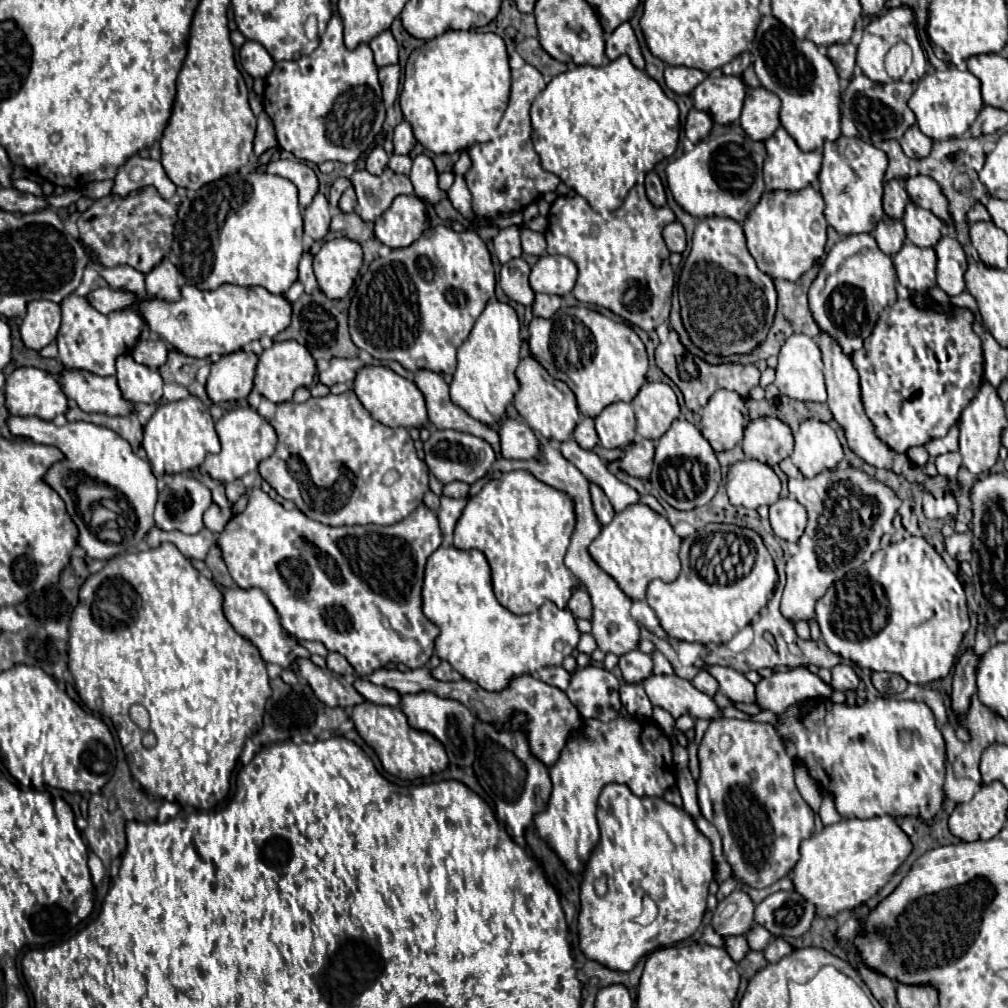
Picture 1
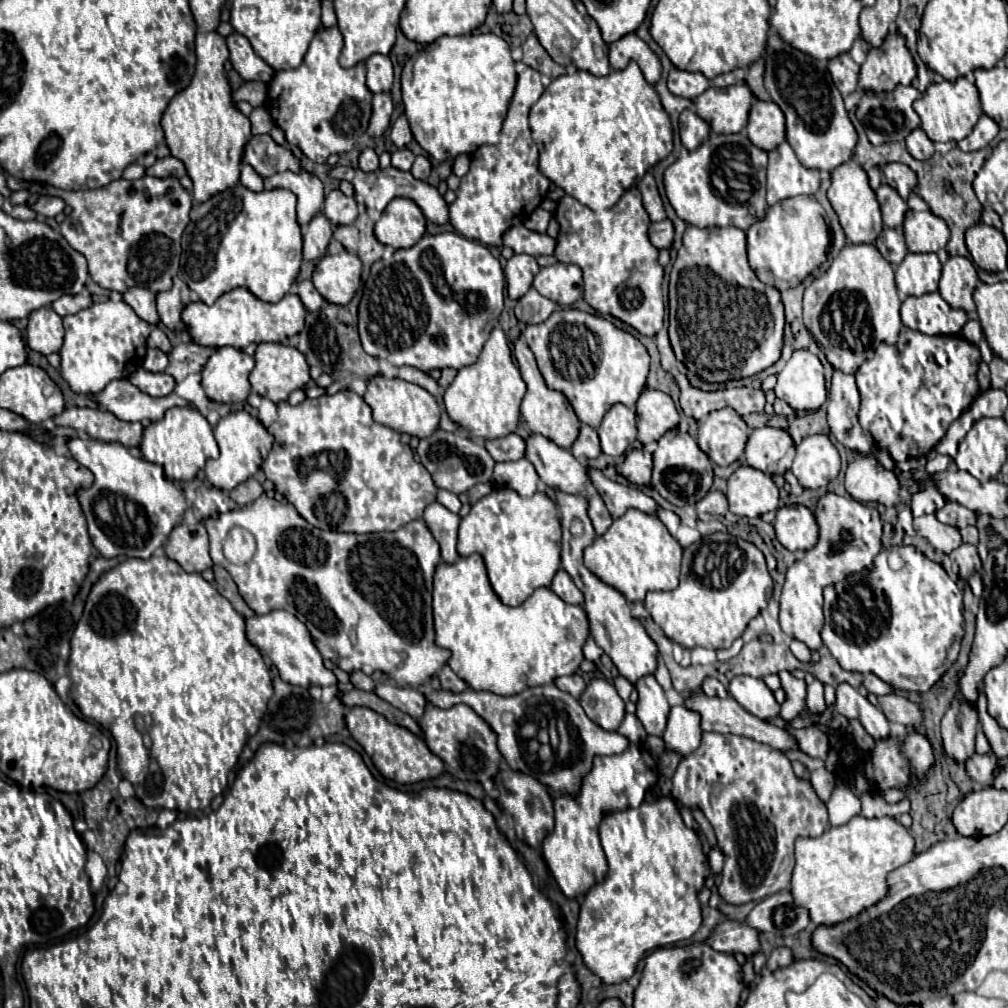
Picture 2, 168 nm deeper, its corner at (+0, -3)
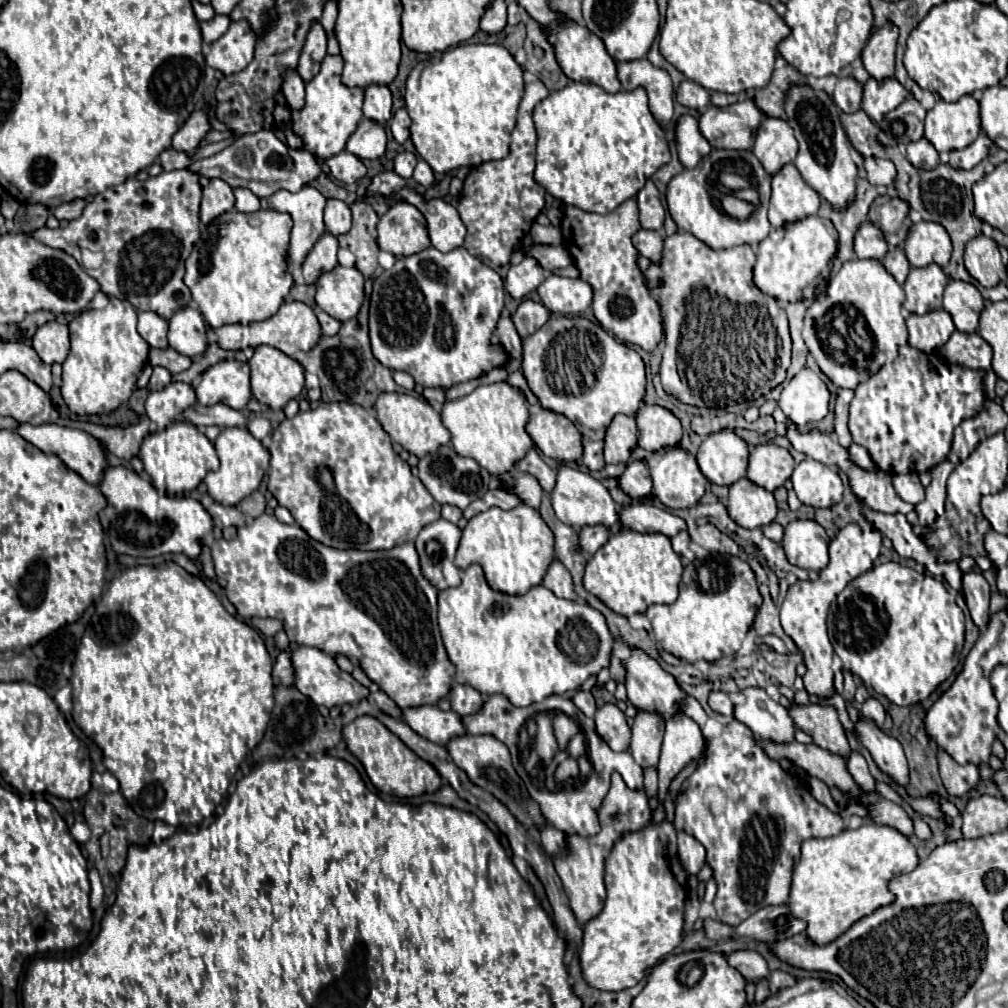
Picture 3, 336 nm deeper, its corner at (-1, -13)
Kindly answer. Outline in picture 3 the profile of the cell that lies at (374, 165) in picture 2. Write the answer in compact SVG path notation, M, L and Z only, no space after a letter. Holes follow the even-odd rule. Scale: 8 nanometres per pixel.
M342 151L342 153L326 159L326 163L330 165L330 173L342 183L356 183L356 181L364 179L368 173L366 165L348 151Z

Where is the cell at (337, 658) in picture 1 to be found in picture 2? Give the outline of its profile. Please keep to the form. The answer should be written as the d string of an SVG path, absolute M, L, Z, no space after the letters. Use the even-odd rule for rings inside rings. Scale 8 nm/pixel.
M361 671L351 673L351 683L353 683L357 689L363 689L363 691L373 691L373 689L375 689L375 681L373 681L369 675L361 673Z

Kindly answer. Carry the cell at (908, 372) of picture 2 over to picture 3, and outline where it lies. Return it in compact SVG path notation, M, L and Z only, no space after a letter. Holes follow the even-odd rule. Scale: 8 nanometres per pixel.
M906 345L894 363L856 387L850 403L850 433L868 449L884 473L924 473L946 461L954 427L974 417L984 405L984 371L950 365L938 355L926 355Z

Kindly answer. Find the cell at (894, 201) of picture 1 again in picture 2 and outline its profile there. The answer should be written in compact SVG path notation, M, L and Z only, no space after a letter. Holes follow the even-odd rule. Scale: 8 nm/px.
M881 185L877 191L877 201L881 205L881 215L883 215L883 223L891 229L897 229L901 227L903 223L903 217L905 217L905 211L907 211L907 203L899 197L899 193L889 187L889 185Z

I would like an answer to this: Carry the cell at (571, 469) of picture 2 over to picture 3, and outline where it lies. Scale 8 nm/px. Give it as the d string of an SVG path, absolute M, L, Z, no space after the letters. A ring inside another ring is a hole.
M562 465L556 473L556 485L554 485L550 497L552 497L552 507L554 507L556 517L562 523L572 525L574 529L580 529L584 525L598 525L598 523L606 525L610 531L620 527L616 505L614 505L610 493L608 493L608 489L598 479L590 477L584 471Z

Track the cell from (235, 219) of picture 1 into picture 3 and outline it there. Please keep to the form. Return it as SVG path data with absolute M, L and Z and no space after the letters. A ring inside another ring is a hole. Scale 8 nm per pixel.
M232 209L216 217L212 223L202 227L200 239L194 243L190 257L186 259L186 277L184 283L192 293L200 313L212 327L220 327L226 323L250 323L272 317L278 307L288 297L294 279L288 271L286 261L286 245L290 245L290 229L292 217L288 213L278 213L272 209L260 209L254 213L242 213Z

